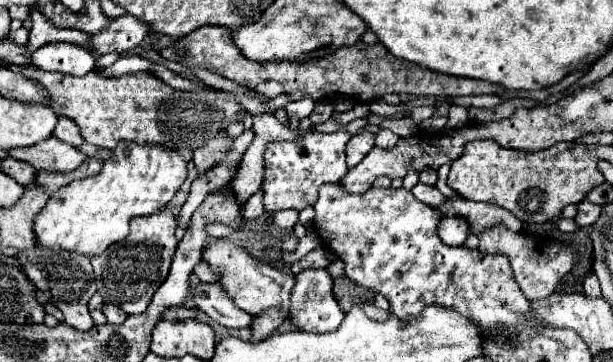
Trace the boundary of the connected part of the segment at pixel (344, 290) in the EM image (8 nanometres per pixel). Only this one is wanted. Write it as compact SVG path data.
M340 276L334 280L334 296L344 312L348 312L356 304L368 304L374 302L374 292L358 286L348 276Z

